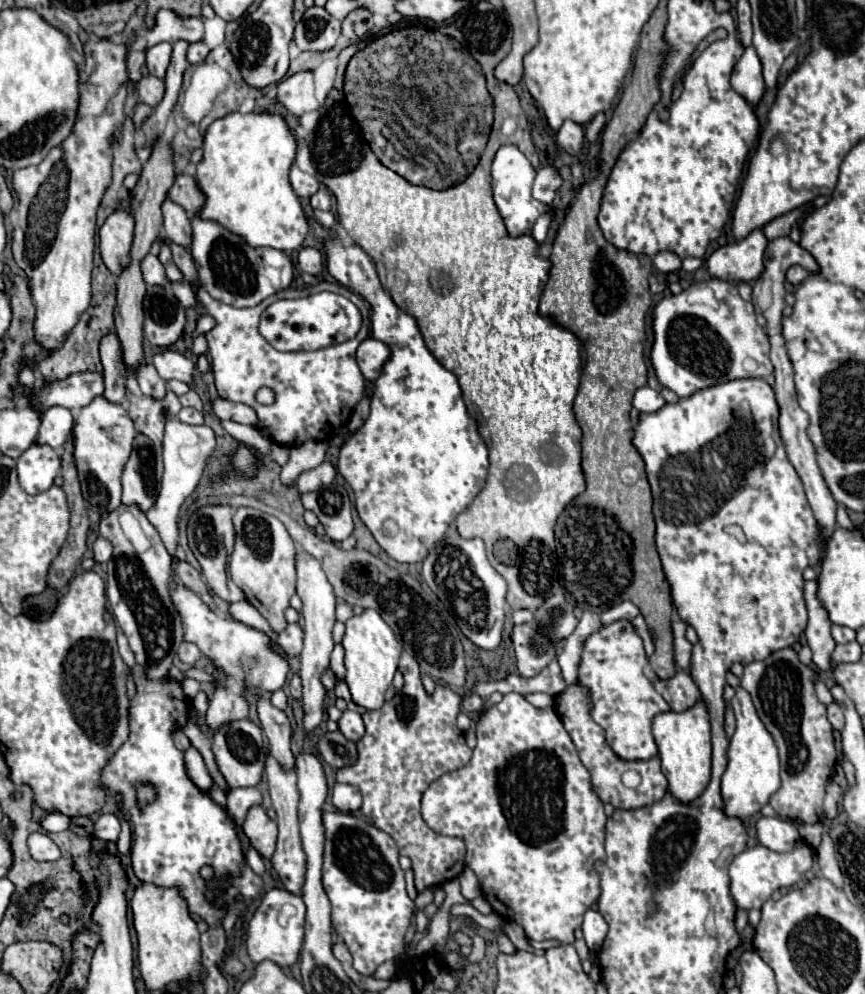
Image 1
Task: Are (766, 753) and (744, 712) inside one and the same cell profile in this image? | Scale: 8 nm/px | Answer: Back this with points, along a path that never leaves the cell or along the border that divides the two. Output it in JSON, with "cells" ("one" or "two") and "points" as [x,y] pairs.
{"cells":"one","points":[[755,723]]}

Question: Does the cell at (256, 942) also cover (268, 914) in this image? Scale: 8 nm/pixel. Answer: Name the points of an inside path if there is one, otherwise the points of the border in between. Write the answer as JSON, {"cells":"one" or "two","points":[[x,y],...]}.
{"cells":"one","points":[[261,938]]}

